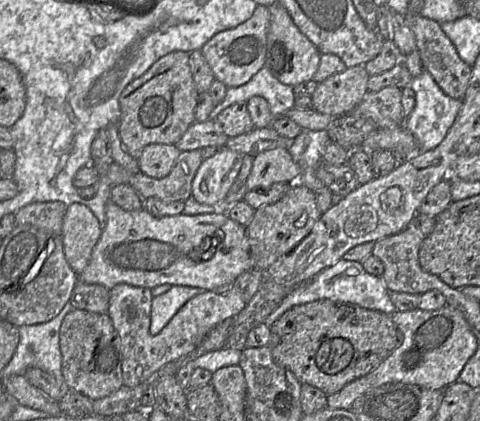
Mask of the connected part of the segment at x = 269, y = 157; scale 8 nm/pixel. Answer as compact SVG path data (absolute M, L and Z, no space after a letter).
M274 148L254 156L247 178L247 191L273 183L295 183L301 173L287 148Z

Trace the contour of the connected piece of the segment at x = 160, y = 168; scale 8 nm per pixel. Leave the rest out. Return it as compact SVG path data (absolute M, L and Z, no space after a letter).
M149 144L137 159L139 171L152 178L164 178L171 172L180 153L174 144Z

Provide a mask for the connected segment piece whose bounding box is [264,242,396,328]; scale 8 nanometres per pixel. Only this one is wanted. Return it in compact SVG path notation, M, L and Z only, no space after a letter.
M375 242L359 244L344 255L343 259L336 264L324 269L307 282L299 284L288 295L284 297L280 305L270 313L264 320L269 328L288 309L293 306L309 303L319 299L329 299L337 302L350 302L363 308L377 310L388 315L396 311L390 298L390 291L387 289L382 277L367 273L361 261L372 254Z

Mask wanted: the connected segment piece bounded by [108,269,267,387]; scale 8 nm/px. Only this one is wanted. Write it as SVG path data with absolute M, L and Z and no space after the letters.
M250 269L231 283L226 294L205 291L195 295L154 336L149 332L151 290L123 283L111 288L108 315L121 338L123 384L127 387L138 386L162 366L192 353L213 327L225 319L232 319L247 305L265 277L265 272Z

